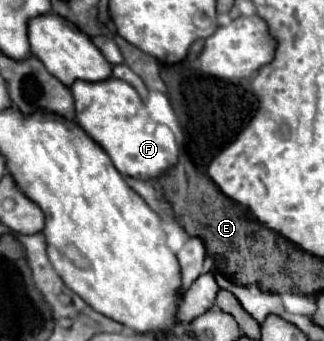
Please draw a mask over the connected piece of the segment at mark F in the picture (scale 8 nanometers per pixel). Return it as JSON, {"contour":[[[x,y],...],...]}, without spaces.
{"contour":[[[110,77],[96,83],[74,81],[70,91],[76,101],[76,123],[110,155],[114,167],[122,175],[154,179],[168,167],[176,165],[178,145],[174,133],[160,123],[150,129],[150,115],[132,85]]]}

